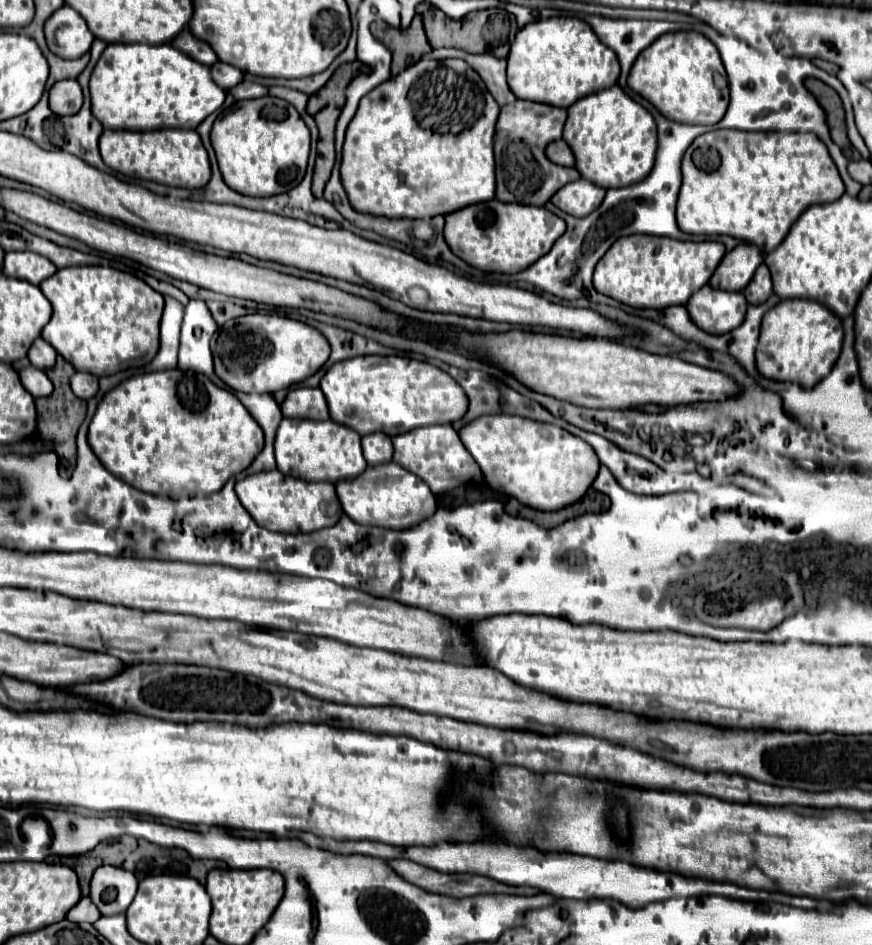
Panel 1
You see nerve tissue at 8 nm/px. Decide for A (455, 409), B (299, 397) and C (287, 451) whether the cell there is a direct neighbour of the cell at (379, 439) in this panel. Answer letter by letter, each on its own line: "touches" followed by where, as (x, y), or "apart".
A: touches (378, 431)
B: apart
C: touches (362, 451)

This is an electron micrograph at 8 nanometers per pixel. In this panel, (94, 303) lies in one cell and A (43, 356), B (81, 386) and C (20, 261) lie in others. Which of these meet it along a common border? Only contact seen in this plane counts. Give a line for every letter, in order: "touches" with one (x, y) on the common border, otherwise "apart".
A: touches (50, 344)
B: touches (87, 371)
C: touches (48, 277)

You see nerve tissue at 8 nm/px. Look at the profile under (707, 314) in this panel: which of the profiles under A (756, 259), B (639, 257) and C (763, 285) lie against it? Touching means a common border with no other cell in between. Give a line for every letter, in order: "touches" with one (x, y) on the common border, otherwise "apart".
A: touches (723, 288)
B: touches (695, 291)
C: touches (745, 297)

